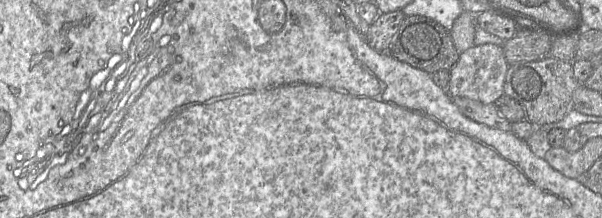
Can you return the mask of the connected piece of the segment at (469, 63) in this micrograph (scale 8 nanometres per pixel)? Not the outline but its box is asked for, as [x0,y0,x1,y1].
[447,44,508,104]

